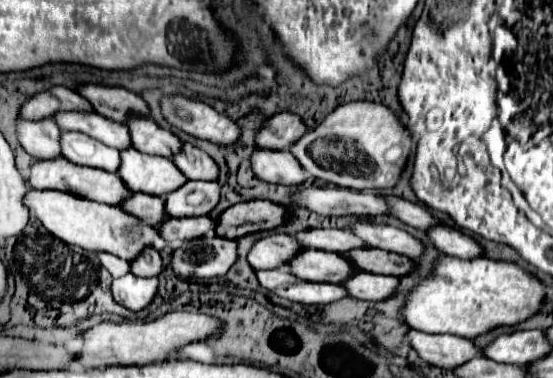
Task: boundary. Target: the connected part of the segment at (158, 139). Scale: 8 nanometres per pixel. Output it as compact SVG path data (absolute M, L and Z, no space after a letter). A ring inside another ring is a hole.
M132 116L128 122L124 122L130 130L132 146L146 154L158 154L158 156L174 156L180 150L180 138L176 134L160 128L152 118L146 116Z

